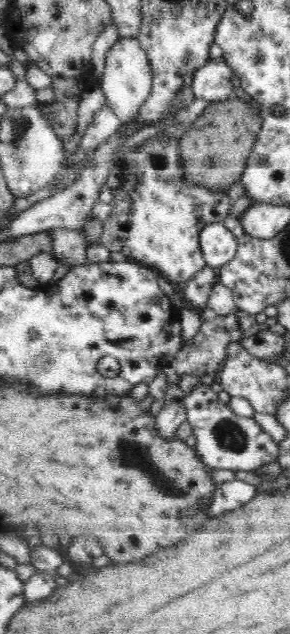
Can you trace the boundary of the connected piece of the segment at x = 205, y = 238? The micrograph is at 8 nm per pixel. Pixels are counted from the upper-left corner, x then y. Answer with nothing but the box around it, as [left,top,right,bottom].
[200,222,238,267]

